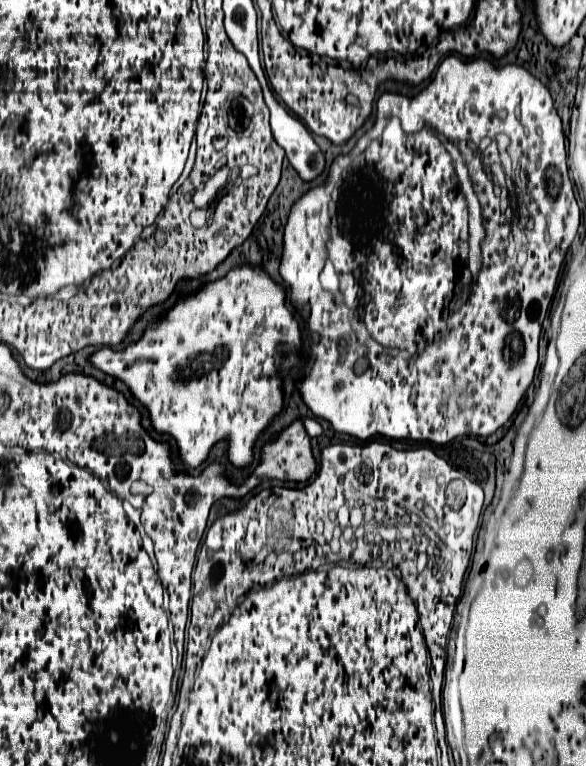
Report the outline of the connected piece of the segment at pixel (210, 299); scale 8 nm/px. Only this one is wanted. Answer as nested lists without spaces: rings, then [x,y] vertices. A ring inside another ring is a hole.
[[[244,265],[244,267],[232,269],[224,279],[218,279],[218,281],[214,281],[214,283],[204,285],[196,295],[190,295],[190,297],[186,297],[186,299],[180,299],[160,323],[148,327],[148,329],[144,331],[144,337],[142,337],[140,341],[128,345],[124,351],[114,351],[114,349],[110,349],[110,347],[102,347],[102,349],[94,351],[94,353],[88,357],[88,361],[90,361],[90,365],[94,365],[96,369],[100,369],[100,371],[104,371],[104,373],[108,373],[108,375],[114,375],[114,377],[118,377],[118,379],[122,379],[122,381],[130,387],[132,395],[150,411],[150,419],[152,419],[154,429],[160,431],[160,433],[168,433],[168,435],[176,441],[176,445],[178,445],[178,449],[180,449],[180,457],[182,457],[182,461],[184,461],[186,465],[198,467],[198,465],[208,457],[210,447],[212,447],[214,443],[218,443],[218,441],[224,439],[224,441],[226,441],[228,461],[234,463],[236,467],[246,467],[246,465],[252,463],[252,445],[254,445],[254,441],[258,439],[260,431],[264,431],[264,427],[270,423],[270,419],[272,419],[276,413],[280,413],[280,409],[282,409],[282,391],[280,391],[280,379],[278,379],[278,361],[280,361],[280,359],[278,359],[278,353],[276,353],[276,349],[278,349],[280,343],[294,343],[294,345],[300,343],[298,321],[292,317],[292,313],[290,313],[290,311],[286,309],[286,305],[284,305],[284,289],[282,289],[280,285],[276,285],[264,271],[252,269],[252,267]]]

